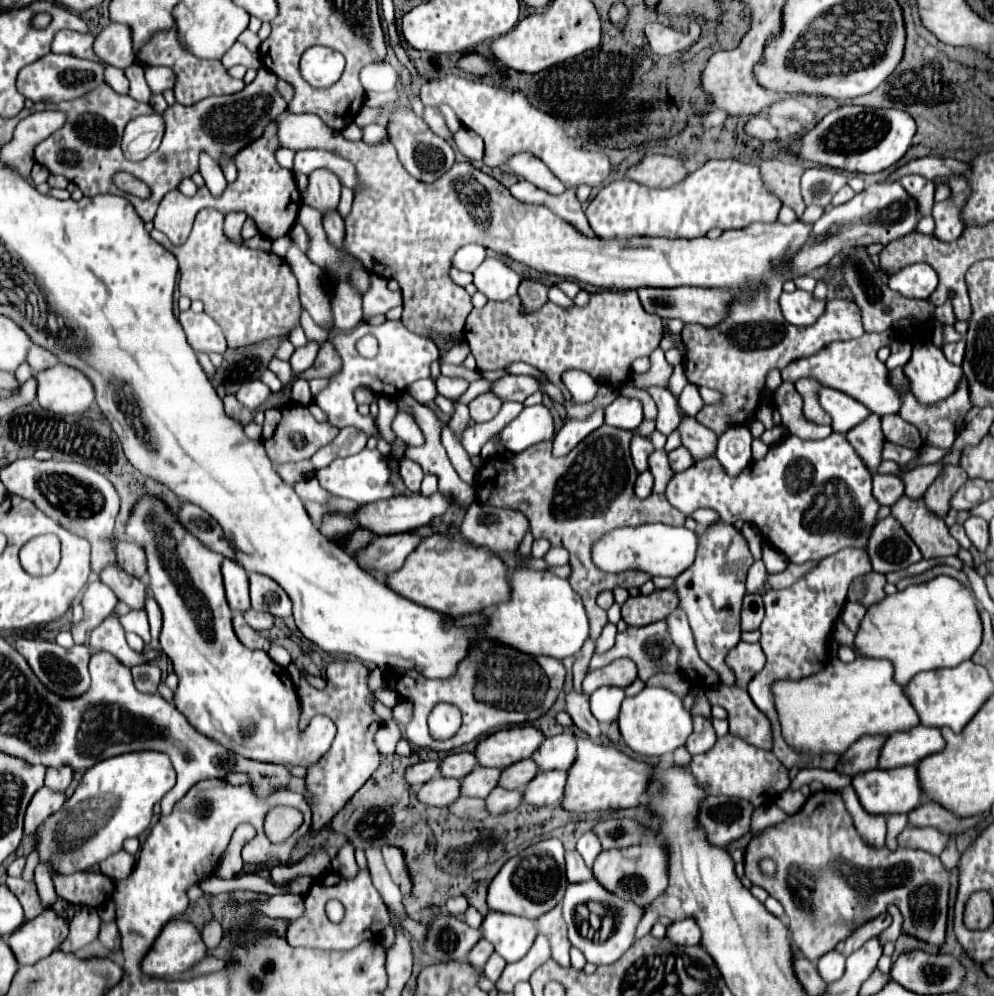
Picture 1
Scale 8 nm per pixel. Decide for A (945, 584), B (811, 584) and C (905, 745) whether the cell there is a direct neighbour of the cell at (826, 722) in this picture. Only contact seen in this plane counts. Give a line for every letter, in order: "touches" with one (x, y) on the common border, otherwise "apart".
A: touches (887, 659)
B: touches (779, 718)
C: touches (904, 729)

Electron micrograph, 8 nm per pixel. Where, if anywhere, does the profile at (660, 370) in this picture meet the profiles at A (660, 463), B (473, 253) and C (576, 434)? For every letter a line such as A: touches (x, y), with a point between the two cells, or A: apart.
A: apart
B: apart
C: apart

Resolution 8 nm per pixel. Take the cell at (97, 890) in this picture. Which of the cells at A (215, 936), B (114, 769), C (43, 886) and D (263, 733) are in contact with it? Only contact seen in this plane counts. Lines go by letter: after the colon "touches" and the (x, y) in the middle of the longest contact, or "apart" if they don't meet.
A: apart
B: touches (74, 873)
C: touches (54, 888)
D: apart

